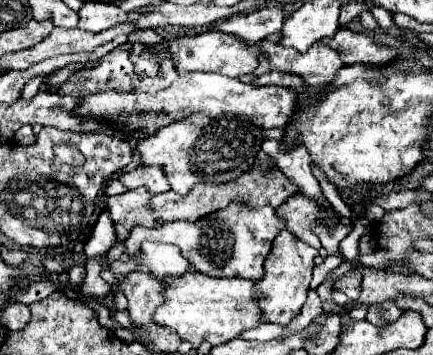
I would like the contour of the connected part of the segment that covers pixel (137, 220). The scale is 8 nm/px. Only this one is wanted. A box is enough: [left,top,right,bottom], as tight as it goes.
[107,188,157,240]

